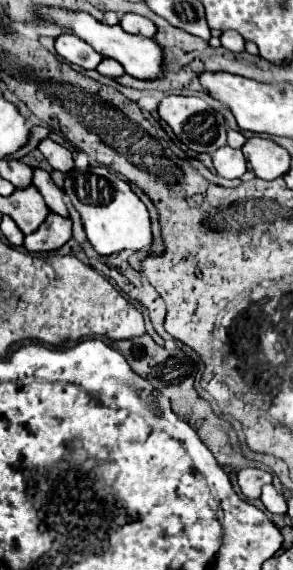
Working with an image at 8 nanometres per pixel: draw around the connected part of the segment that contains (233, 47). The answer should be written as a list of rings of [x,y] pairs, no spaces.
[[[224,31],[224,33],[220,35],[220,41],[222,41],[222,47],[226,47],[226,49],[230,49],[230,51],[234,51],[234,53],[244,51],[244,39],[242,39],[242,35],[236,33],[236,31]]]

